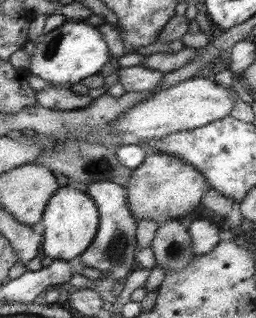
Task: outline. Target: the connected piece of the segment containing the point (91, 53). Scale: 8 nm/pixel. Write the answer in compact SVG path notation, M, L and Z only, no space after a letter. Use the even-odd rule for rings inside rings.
M83 18L66 19L59 27L46 33L41 43L28 40L22 50L29 57L29 66L24 70L26 74L35 75L56 87L69 87L97 74L111 59L99 29L87 24Z

